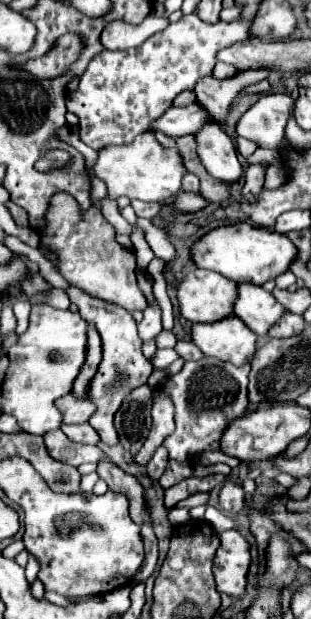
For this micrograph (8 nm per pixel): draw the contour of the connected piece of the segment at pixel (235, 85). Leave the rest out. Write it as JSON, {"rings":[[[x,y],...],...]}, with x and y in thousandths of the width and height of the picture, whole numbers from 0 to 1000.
{"rings":[[[833,110],[833,113],[788,113],[768,123],[749,123],[730,129],[698,129],[685,123],[666,123],[633,132],[627,152],[633,152],[633,162],[646,162],[659,174],[672,174],[672,184],[685,187],[685,194],[717,200],[743,184],[743,171],[768,145],[781,145],[781,139],[807,139],[820,132],[865,126],[865,120],[871,113]]]}

